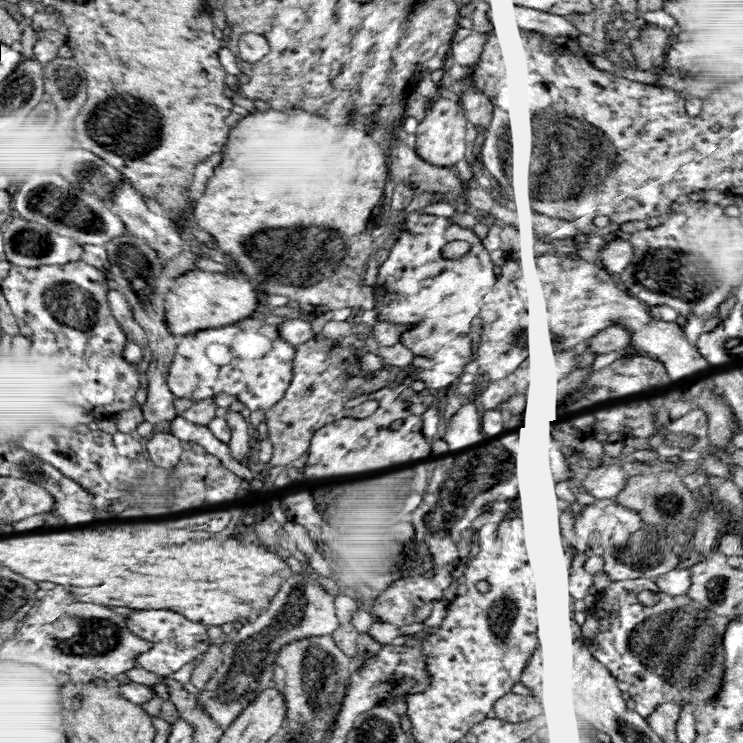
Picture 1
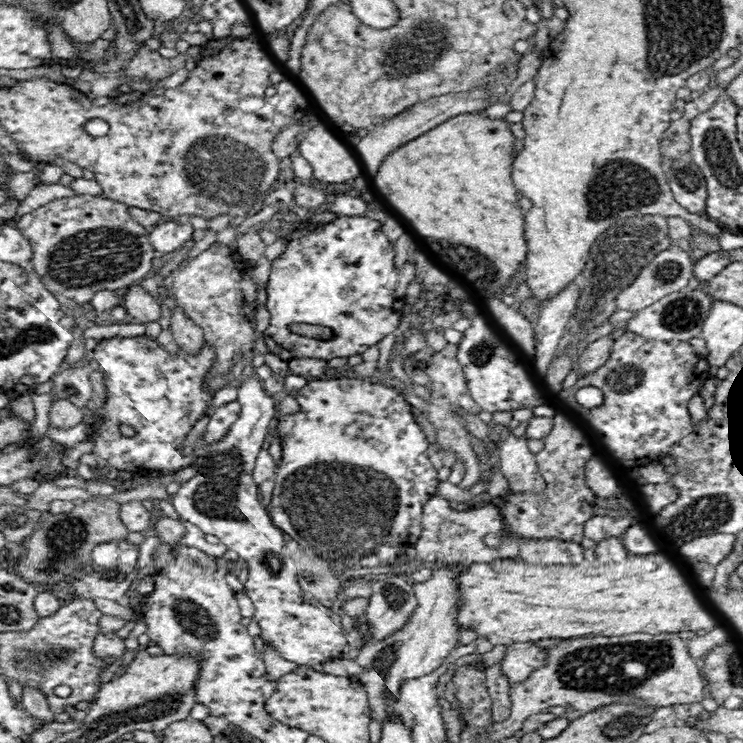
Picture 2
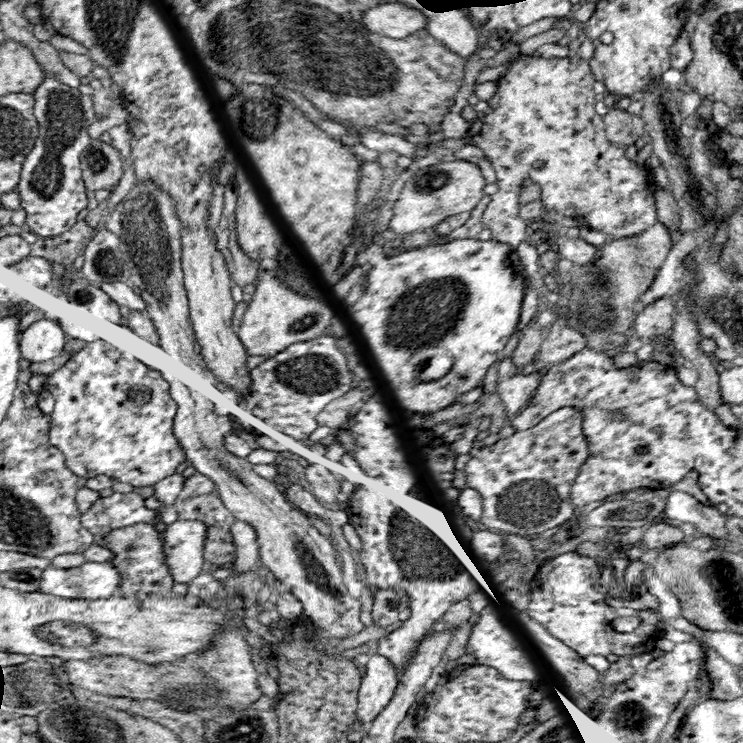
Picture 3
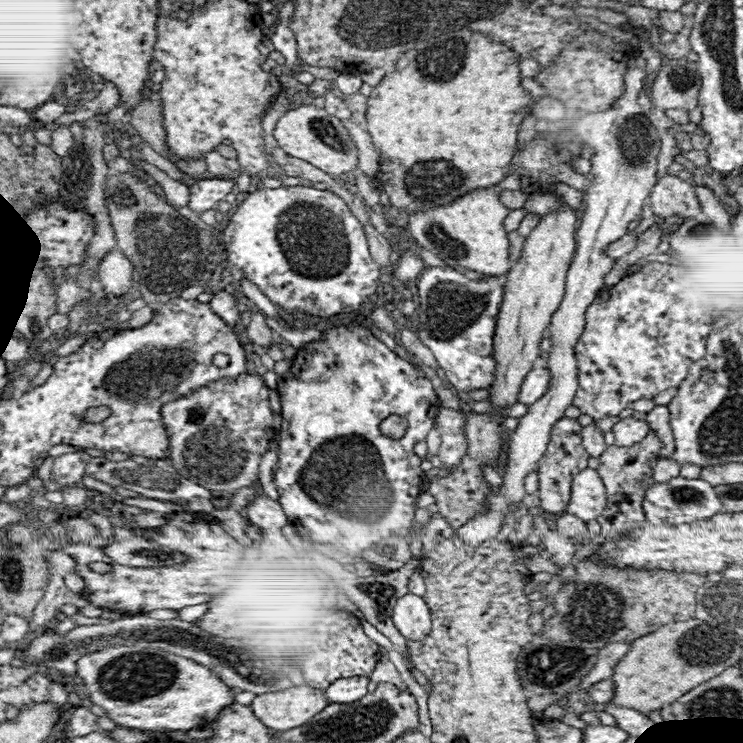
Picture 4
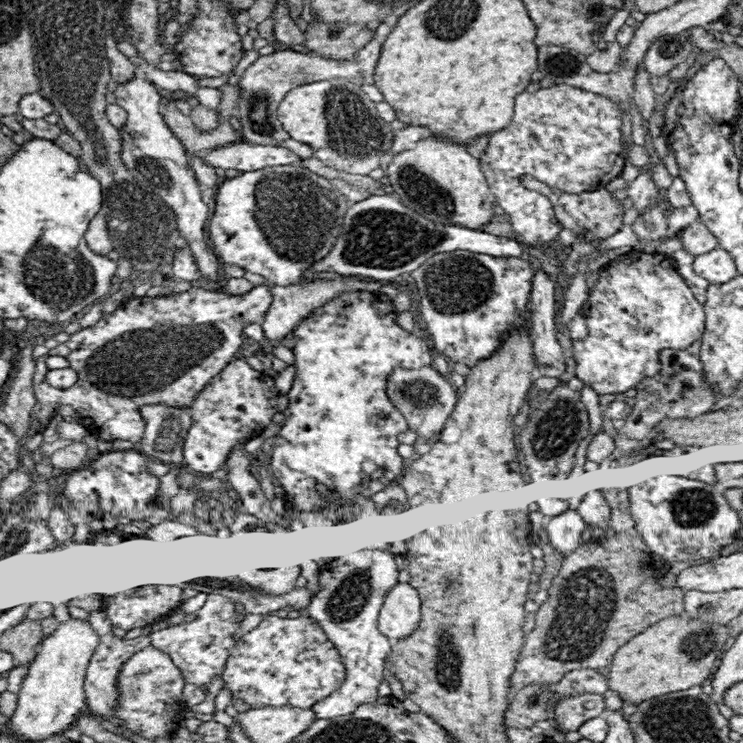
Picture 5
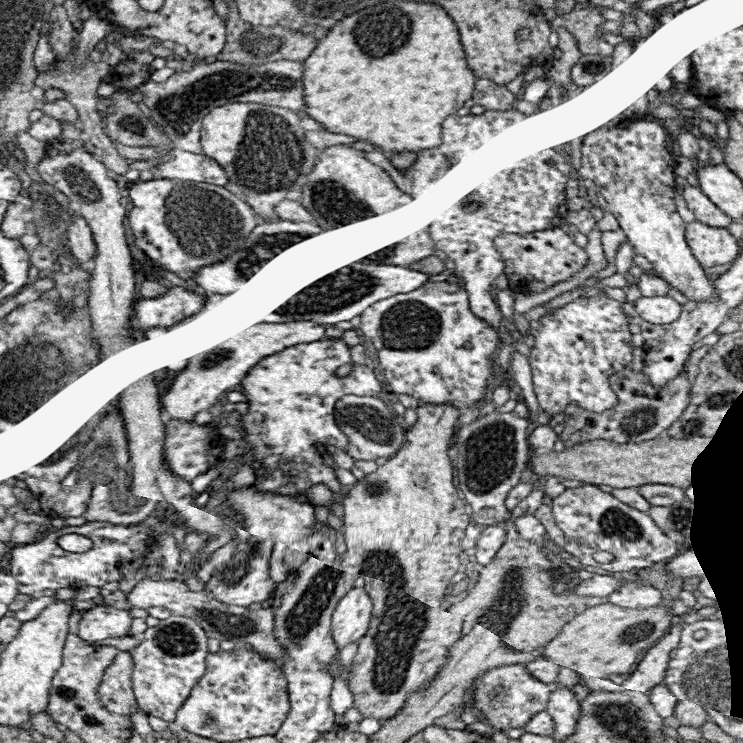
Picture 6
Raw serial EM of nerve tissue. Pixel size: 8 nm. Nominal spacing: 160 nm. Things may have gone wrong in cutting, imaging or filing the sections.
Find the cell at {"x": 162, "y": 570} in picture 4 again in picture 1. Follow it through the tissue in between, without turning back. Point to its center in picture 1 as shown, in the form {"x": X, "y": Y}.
{"x": 486, "y": 643}

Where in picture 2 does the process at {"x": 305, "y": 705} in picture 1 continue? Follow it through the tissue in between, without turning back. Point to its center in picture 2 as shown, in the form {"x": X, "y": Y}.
{"x": 427, "y": 638}

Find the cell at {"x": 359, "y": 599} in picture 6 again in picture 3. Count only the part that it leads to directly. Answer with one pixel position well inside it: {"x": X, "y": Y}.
{"x": 380, "y": 683}

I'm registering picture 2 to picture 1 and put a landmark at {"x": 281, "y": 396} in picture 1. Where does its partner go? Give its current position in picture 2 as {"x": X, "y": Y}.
{"x": 475, "y": 396}

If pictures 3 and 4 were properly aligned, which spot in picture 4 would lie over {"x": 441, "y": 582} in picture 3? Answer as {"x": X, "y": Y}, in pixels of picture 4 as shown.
{"x": 356, "y": 538}

